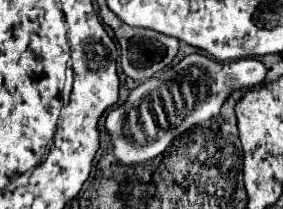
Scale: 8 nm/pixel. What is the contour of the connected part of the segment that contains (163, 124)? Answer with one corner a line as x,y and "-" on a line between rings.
193,53
163,73
163,79
149,79
135,87
127,101
109,111
105,129
113,145
113,155
121,165
135,165
155,159
189,127
219,115
225,99
237,89
253,89
265,83
267,69
259,59
215,61
207,55

